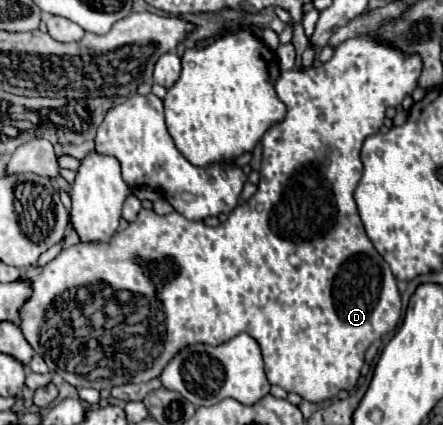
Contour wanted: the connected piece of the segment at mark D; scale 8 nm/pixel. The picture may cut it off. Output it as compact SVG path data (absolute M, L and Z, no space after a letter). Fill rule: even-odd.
M354 37L344 43L340 43L334 51L334 57L320 67L312 69L292 69L284 71L276 83L276 93L280 101L288 107L286 119L272 129L266 131L262 137L264 155L262 155L262 169L260 169L260 183L258 193L250 197L246 203L238 205L224 223L218 227L210 227L202 221L188 221L180 213L172 211L168 215L156 215L152 209L140 209L138 219L132 221L124 231L118 231L110 243L78 243L68 249L62 249L56 259L52 259L46 267L42 267L38 273L30 267L22 275L22 279L28 279L32 283L32 297L26 301L26 305L20 311L22 319L22 333L26 341L32 345L32 349L46 361L50 371L60 375L66 383L74 387L92 387L92 389L112 389L116 385L126 383L146 383L150 379L160 377L162 369L170 363L170 359L182 351L186 345L204 343L204 345L222 345L230 341L232 337L240 333L248 333L256 339L256 343L262 349L264 365L266 365L266 377L270 385L280 385L288 393L298 393L302 399L312 403L322 403L334 399L342 389L350 391L360 377L360 369L364 365L364 353L366 349L380 339L384 333L396 327L400 319L400 293L396 287L396 279L386 265L386 261L378 255L370 239L366 237L366 231L362 227L362 221L356 211L356 203L352 199L352 193L362 177L362 161L360 161L360 149L368 135L378 133L378 129L384 123L386 109L392 105L400 105L406 95L410 95L416 89L416 81L422 71L422 61L418 55L404 57L398 49L386 47L374 37ZM340 273L340 291L336 301L334 283Z

